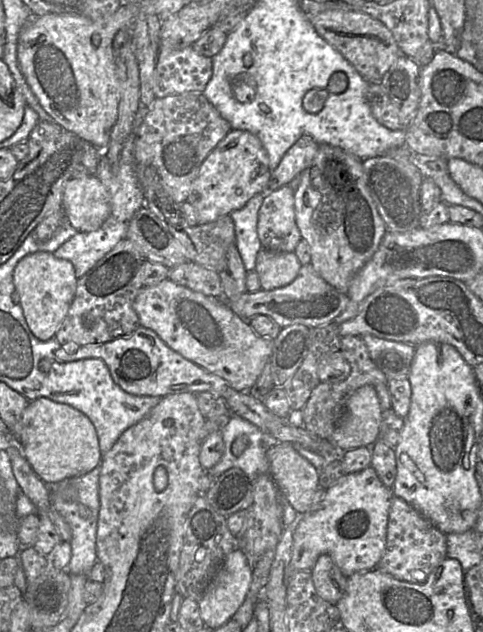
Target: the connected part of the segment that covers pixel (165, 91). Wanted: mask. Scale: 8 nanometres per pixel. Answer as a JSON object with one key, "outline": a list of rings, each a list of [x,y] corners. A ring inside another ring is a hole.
{"outline":[[[192,46],[176,50],[159,48],[153,92],[157,98],[188,92],[203,92],[212,76],[212,66],[212,59],[198,53]]]}

